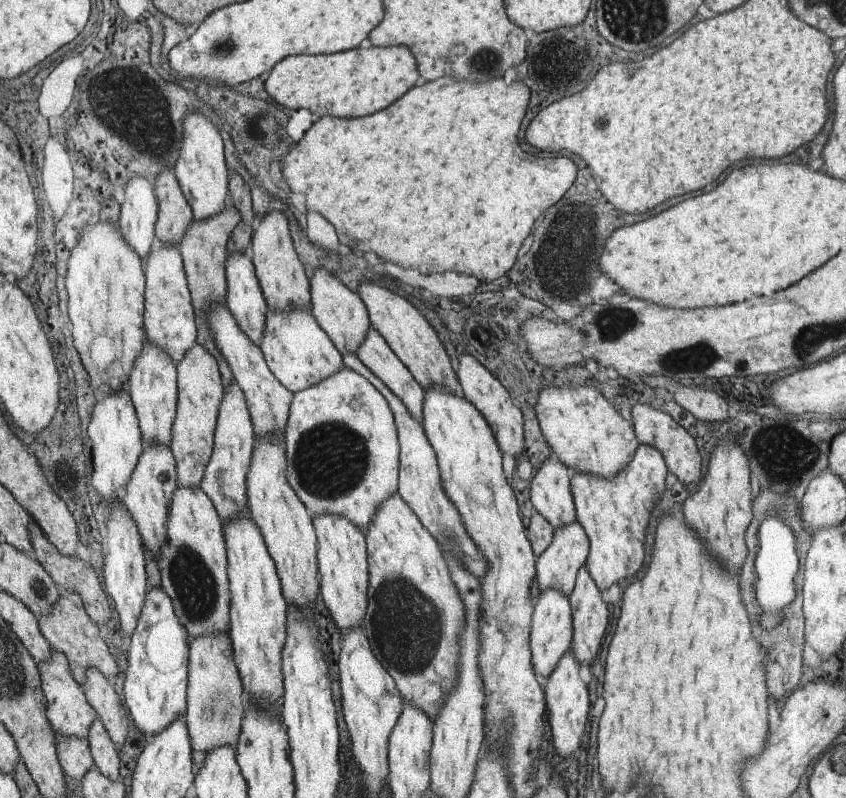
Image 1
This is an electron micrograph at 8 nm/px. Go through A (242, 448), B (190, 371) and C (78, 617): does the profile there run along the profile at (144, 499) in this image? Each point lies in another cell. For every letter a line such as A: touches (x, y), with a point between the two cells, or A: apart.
A: apart
B: touches (175, 464)
C: apart

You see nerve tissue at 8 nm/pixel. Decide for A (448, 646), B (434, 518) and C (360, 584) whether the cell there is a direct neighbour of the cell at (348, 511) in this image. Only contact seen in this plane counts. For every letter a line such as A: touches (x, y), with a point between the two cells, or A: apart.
A: touches (376, 511)
B: touches (391, 414)
C: touches (343, 518)

